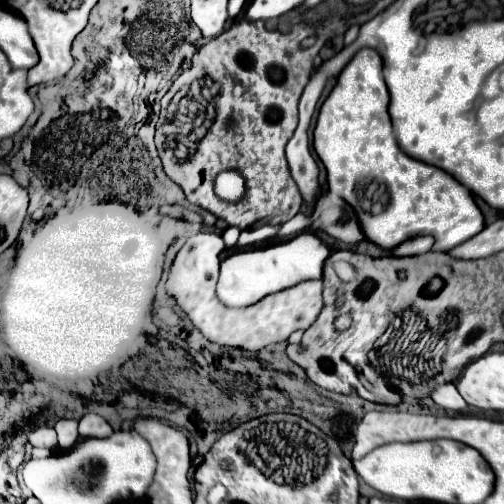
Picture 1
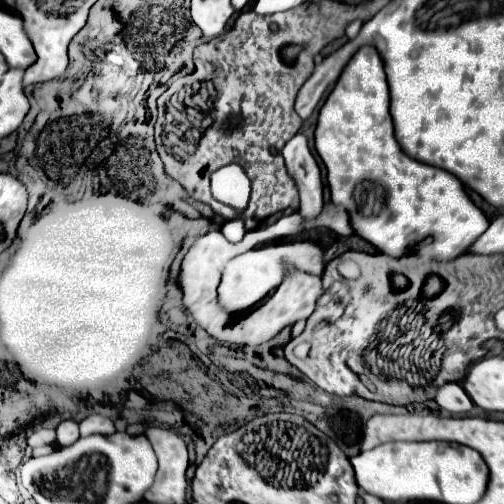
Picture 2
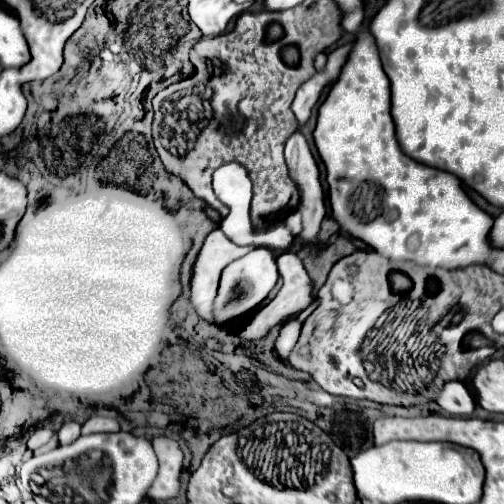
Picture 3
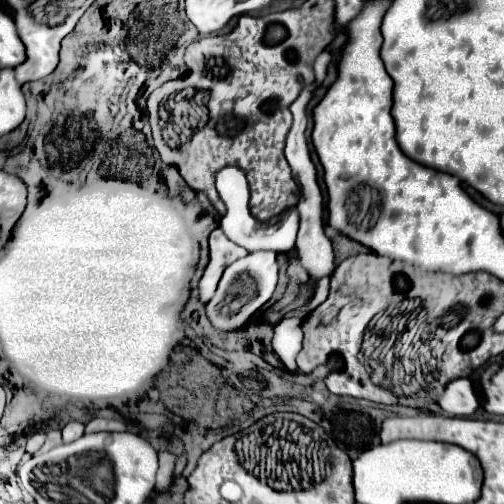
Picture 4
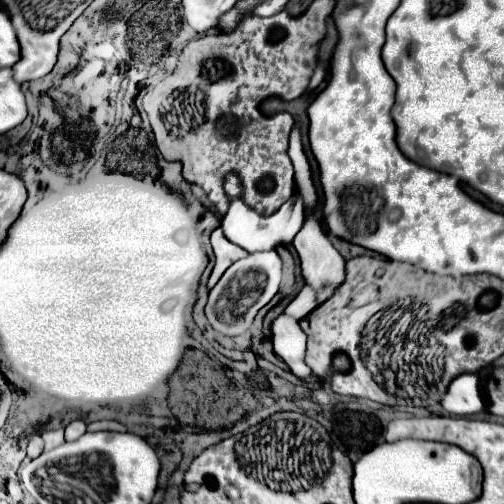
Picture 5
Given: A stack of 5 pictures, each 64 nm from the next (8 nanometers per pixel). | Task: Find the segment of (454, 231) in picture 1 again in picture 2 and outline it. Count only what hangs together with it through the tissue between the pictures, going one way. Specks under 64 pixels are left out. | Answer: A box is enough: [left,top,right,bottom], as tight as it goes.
[314,46,488,262]

